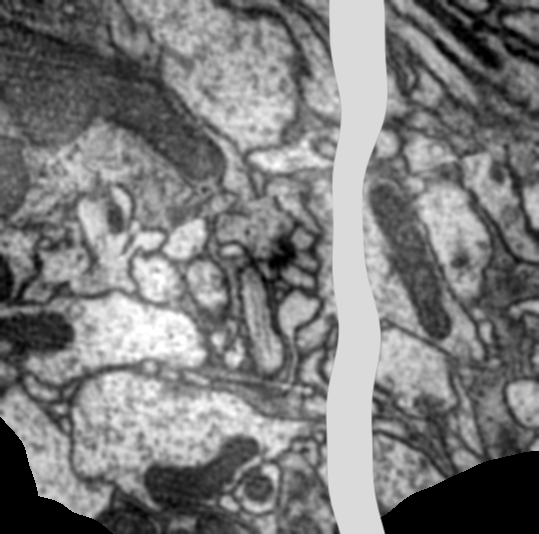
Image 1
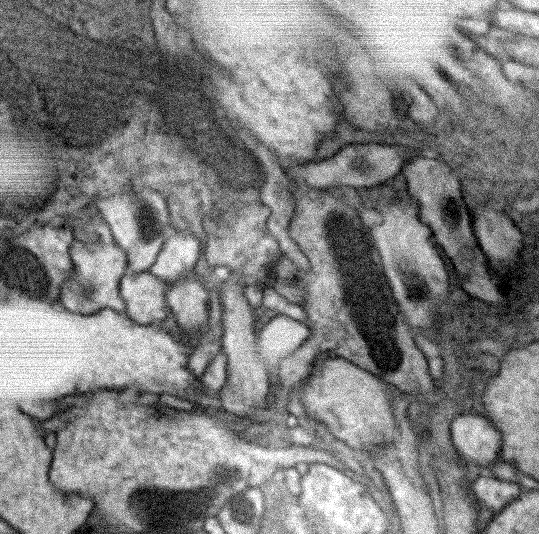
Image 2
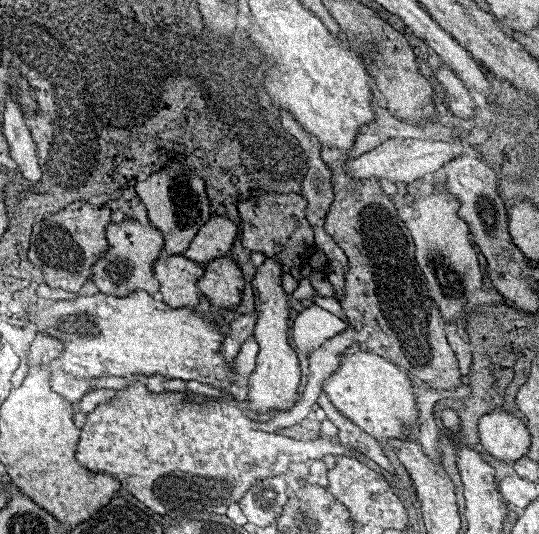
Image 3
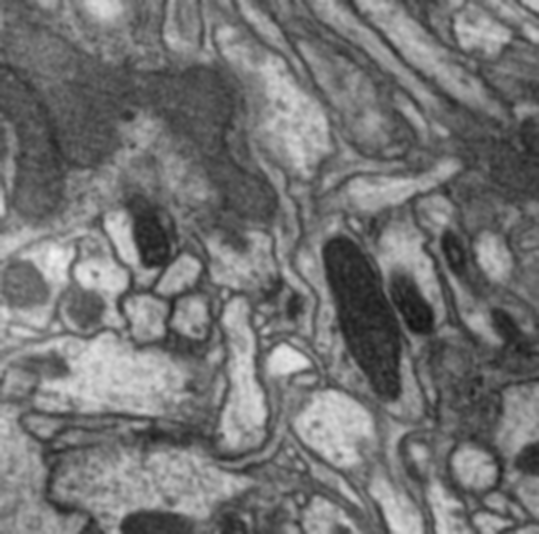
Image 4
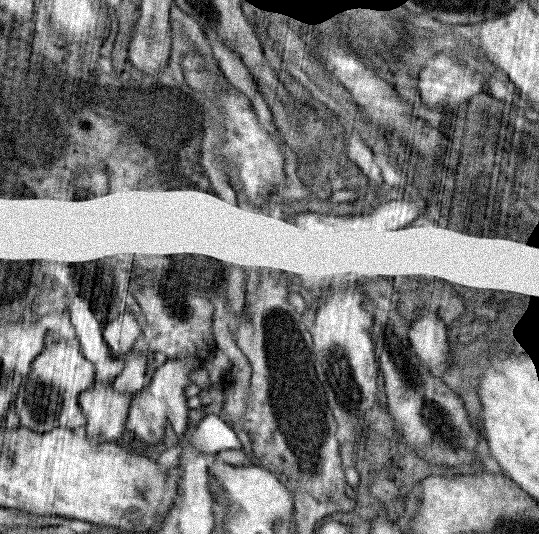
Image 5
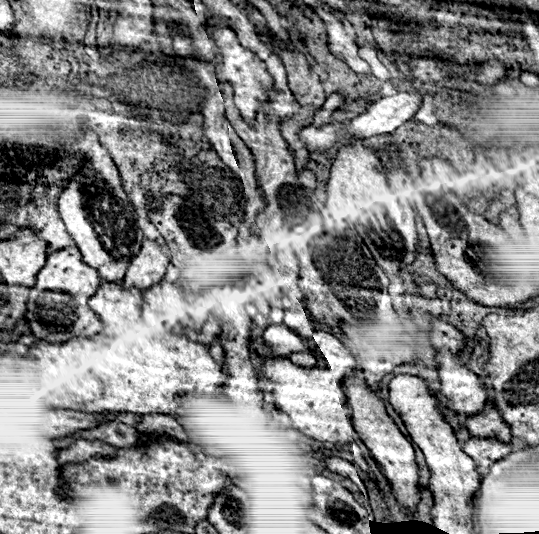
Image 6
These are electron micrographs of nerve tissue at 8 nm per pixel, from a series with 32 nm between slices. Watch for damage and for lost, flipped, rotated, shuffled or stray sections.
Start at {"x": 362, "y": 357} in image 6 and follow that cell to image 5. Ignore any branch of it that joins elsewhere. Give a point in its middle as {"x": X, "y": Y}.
{"x": 308, "y": 511}

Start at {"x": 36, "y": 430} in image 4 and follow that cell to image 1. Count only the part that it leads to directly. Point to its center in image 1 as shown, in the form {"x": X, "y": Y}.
{"x": 43, "y": 393}

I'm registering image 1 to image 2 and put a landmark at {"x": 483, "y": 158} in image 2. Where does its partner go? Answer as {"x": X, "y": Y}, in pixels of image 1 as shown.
{"x": 484, "y": 134}

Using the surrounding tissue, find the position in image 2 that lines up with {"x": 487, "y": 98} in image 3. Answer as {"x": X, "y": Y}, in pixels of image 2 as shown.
{"x": 444, "y": 100}

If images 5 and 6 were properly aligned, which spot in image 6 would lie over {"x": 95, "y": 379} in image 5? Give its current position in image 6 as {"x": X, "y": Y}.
{"x": 102, "y": 283}

